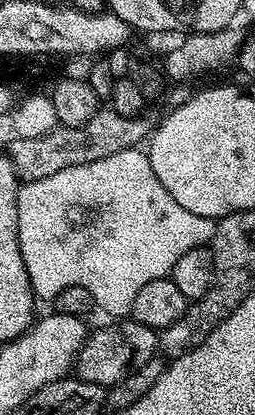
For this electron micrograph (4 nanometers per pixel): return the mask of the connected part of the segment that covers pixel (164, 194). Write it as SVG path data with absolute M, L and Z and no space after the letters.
M142 148L116 152L116 156L104 156L104 160L92 160L92 164L64 168L52 176L44 176L44 180L26 182L18 192L20 252L24 256L24 268L28 268L28 280L32 284L35 295L39 299L52 300L57 294L64 292L64 288L72 288L73 286L88 288L88 292L92 292L94 297L95 307L103 315L109 316L111 314L109 317L114 320L125 319L130 314L132 300L136 300L140 288L144 288L144 284L148 284L148 280L160 280L167 277L173 270L176 260L180 260L180 256L184 256L184 252L188 252L193 246L206 246L213 243L215 225L215 219L196 216L192 212L188 212L188 208L184 208L172 197L172 192L168 192L168 188L164 188L164 184L160 184L160 180L156 180L156 172L152 172L149 153Z

